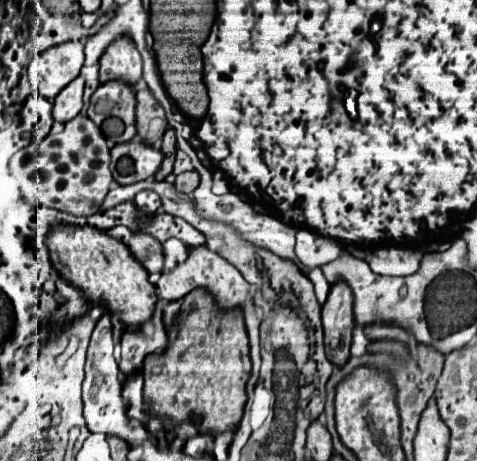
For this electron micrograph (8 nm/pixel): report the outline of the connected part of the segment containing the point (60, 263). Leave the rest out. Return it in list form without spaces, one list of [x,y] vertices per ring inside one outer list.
[[[61,224],[49,230],[45,244],[57,272],[73,286],[81,286],[89,302],[103,304],[109,312],[121,312],[121,322],[129,328],[137,328],[151,318],[157,302],[155,286],[149,282],[147,270],[129,254],[129,248],[121,240],[109,238],[107,230],[89,224]]]

